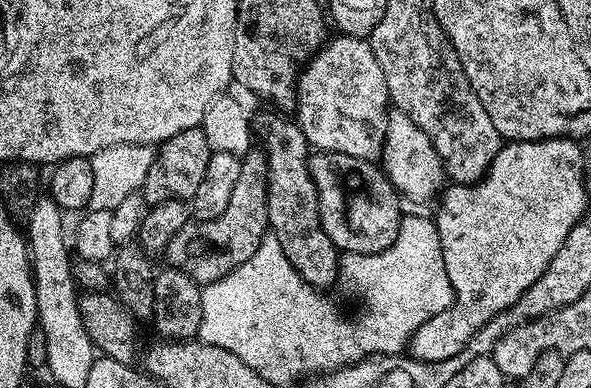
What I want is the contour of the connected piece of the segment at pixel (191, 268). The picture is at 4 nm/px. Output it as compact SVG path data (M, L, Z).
M251 147L242 159L240 179L232 190L232 199L227 209L211 221L194 221L180 227L172 235L172 243L164 250L165 264L171 269L184 271L197 285L210 285L224 279L240 263L252 259L252 251L268 236L268 163L261 148Z

